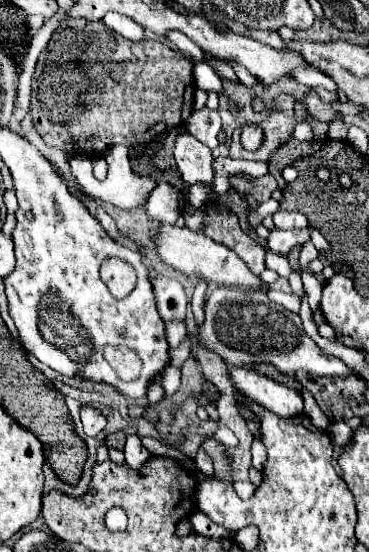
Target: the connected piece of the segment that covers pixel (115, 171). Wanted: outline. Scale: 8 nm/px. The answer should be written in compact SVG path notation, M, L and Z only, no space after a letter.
M114 145L106 153L106 161L110 165L110 169L108 169L107 177L103 181L98 181L93 176L90 157L75 157L79 158L72 157L69 159L70 169L82 190L86 191L88 195L92 195L92 197L98 197L98 199L112 203L122 209L134 209L134 207L145 204L150 196L150 191L156 187L154 180L132 173L128 157L128 147L124 145Z

